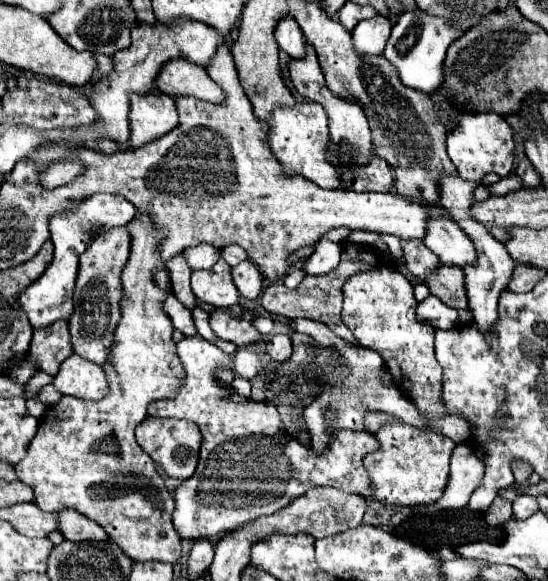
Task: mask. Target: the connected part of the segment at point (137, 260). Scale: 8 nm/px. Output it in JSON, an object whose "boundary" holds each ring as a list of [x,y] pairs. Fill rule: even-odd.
{"boundary":[[[140,214],[130,224],[128,230],[132,234],[132,252],[130,260],[122,272],[124,300],[122,300],[122,318],[116,328],[112,352],[104,364],[104,372],[108,376],[110,392],[98,402],[80,400],[74,396],[62,396],[62,400],[46,410],[40,418],[38,434],[28,446],[26,458],[18,462],[16,474],[18,478],[34,490],[36,506],[42,510],[64,510],[72,508],[86,518],[98,522],[110,540],[120,546],[120,550],[132,562],[168,562],[174,564],[180,560],[180,536],[172,526],[174,498],[166,490],[162,476],[156,472],[156,464],[152,458],[138,446],[134,438],[134,428],[148,416],[148,404],[154,400],[174,396],[180,378],[184,376],[182,364],[176,356],[176,346],[170,336],[174,332],[170,318],[162,312],[162,300],[172,292],[170,278],[158,260],[156,246],[160,242],[160,234],[154,228],[150,216]]]}

